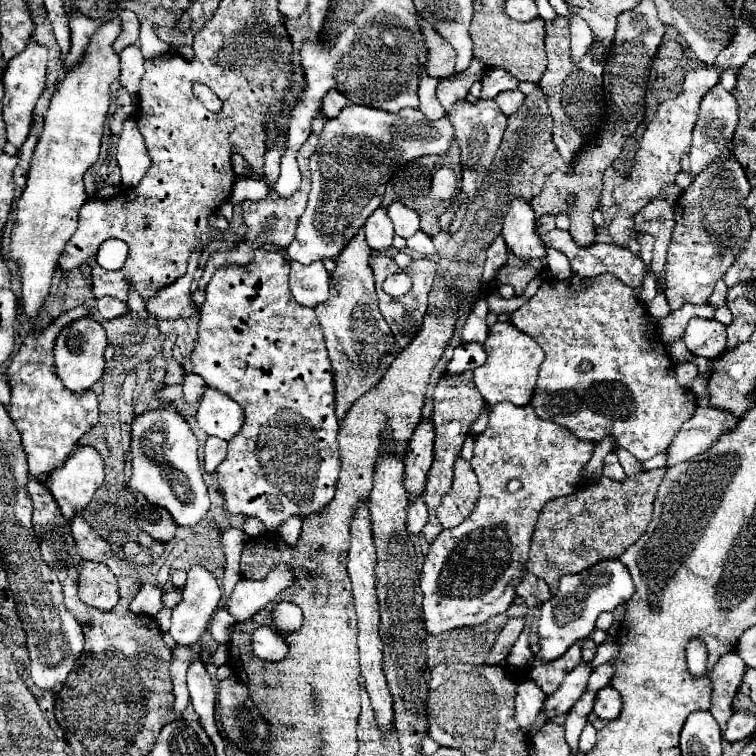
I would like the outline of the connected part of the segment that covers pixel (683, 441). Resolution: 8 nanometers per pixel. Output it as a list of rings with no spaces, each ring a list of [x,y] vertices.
[[[709,395],[699,399],[697,413],[681,427],[667,447],[667,467],[691,459],[711,447],[721,435],[735,429],[735,419],[729,411],[709,407]]]

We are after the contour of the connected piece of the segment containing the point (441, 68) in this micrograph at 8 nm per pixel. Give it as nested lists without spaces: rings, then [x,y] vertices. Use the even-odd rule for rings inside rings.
[[[419,19],[419,27],[427,45],[427,75],[437,79],[445,79],[453,75],[455,73],[453,47],[445,39],[441,39],[425,19]]]

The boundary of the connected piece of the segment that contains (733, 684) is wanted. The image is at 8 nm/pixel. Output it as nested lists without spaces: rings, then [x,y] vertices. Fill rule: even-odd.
[[[735,651],[721,655],[713,671],[709,671],[709,677],[713,679],[713,699],[711,699],[709,713],[715,717],[721,729],[725,729],[727,719],[733,715],[731,703],[745,671],[747,671],[747,665]]]

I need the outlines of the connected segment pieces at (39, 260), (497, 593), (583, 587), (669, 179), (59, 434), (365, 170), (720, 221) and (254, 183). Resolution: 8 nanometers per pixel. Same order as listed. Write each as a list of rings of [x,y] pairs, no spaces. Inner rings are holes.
[[[109,19],[105,25],[101,25],[93,37],[89,39],[89,47],[81,61],[73,67],[67,69],[65,77],[57,83],[55,93],[51,97],[49,111],[45,115],[45,125],[43,125],[43,135],[35,147],[33,159],[31,159],[31,169],[27,175],[27,187],[17,201],[17,219],[11,235],[11,257],[21,269],[21,283],[23,283],[23,309],[29,317],[37,317],[43,301],[49,295],[51,279],[57,269],[57,261],[63,253],[65,243],[71,239],[71,235],[77,229],[77,213],[81,205],[85,203],[85,187],[83,187],[83,173],[97,161],[99,157],[99,147],[101,147],[101,137],[103,137],[103,127],[109,111],[109,87],[111,83],[119,77],[119,55],[113,51],[113,43],[117,41],[121,33],[121,21],[119,19]]]
[[[503,401],[491,407],[487,429],[475,437],[473,459],[471,459],[471,467],[481,485],[481,497],[477,501],[477,507],[461,525],[441,531],[439,537],[429,545],[429,553],[425,555],[421,571],[421,589],[423,589],[425,627],[429,633],[437,635],[443,631],[451,631],[455,627],[481,625],[483,621],[511,607],[517,595],[515,587],[519,585],[519,579],[523,579],[527,571],[525,565],[537,515],[541,513],[547,501],[577,491],[583,479],[585,463],[589,463],[593,451],[595,445],[591,441],[581,441],[569,429],[539,419],[531,405],[517,407],[509,401]],[[511,479],[519,479],[523,483],[523,489],[519,489],[517,493],[509,493],[507,483]]]
[[[605,559],[579,575],[565,575],[559,583],[557,593],[541,605],[541,619],[537,627],[541,649],[535,655],[535,659],[539,661],[559,659],[575,641],[589,637],[589,633],[595,629],[595,621],[599,613],[615,611],[633,593],[635,593],[635,585],[631,581],[631,575],[621,565],[619,559]]]
[[[701,67],[701,69],[693,69],[685,75],[683,79],[683,93],[677,95],[675,99],[667,99],[659,105],[653,121],[647,125],[645,135],[641,139],[641,149],[635,157],[635,165],[633,171],[627,179],[625,185],[617,187],[613,197],[615,203],[619,207],[617,215],[613,217],[611,225],[609,225],[609,235],[623,247],[627,247],[627,243],[633,237],[639,237],[639,233],[633,231],[633,217],[639,209],[643,209],[653,197],[657,197],[661,193],[663,187],[671,185],[677,177],[677,173],[681,171],[681,155],[689,149],[691,143],[691,131],[695,127],[697,115],[699,115],[699,103],[703,99],[703,95],[717,85],[721,71],[717,71],[715,67]]]
[[[77,307],[73,311],[61,313],[57,319],[51,321],[51,325],[47,325],[39,333],[29,333],[19,353],[11,359],[11,365],[7,367],[7,379],[11,387],[9,415],[23,439],[23,451],[27,455],[29,475],[39,481],[45,481],[43,477],[49,477],[53,467],[55,469],[61,467],[61,463],[65,463],[65,459],[77,447],[79,439],[97,423],[99,411],[95,393],[81,391],[81,395],[77,395],[69,391],[55,375],[55,365],[53,365],[53,347],[59,331],[65,327],[65,323],[71,323],[73,319],[87,315],[91,315],[87,307]]]
[[[349,105],[339,117],[329,119],[319,135],[317,149],[309,159],[311,171],[311,191],[307,199],[307,207],[303,215],[297,219],[295,239],[287,247],[287,257],[291,261],[309,265],[313,261],[337,259],[343,247],[357,235],[367,217],[381,205],[385,193],[385,181],[393,175],[393,171],[405,161],[423,157],[423,155],[443,155],[453,141],[453,125],[447,117],[439,121],[429,121],[417,109],[401,109],[399,113],[387,113],[381,109],[365,107],[365,105]]]
[[[729,157],[725,161],[713,161],[707,165],[689,185],[687,191],[683,191],[673,207],[675,211],[675,229],[673,229],[673,239],[667,249],[667,263],[665,263],[665,279],[667,279],[667,289],[665,297],[667,303],[707,303],[707,297],[711,295],[715,283],[725,275],[725,271],[733,265],[735,257],[741,253],[745,247],[745,241],[751,231],[751,217],[745,207],[745,199],[749,195],[751,187],[745,177],[743,167],[735,157]]]
[[[249,177],[249,179],[241,179],[241,181],[237,181],[235,185],[233,185],[233,191],[231,191],[231,203],[233,205],[239,205],[239,203],[243,203],[245,199],[249,199],[249,201],[261,201],[265,195],[267,195],[267,185],[265,185],[265,181],[261,181],[261,179],[253,179],[253,177]]]

